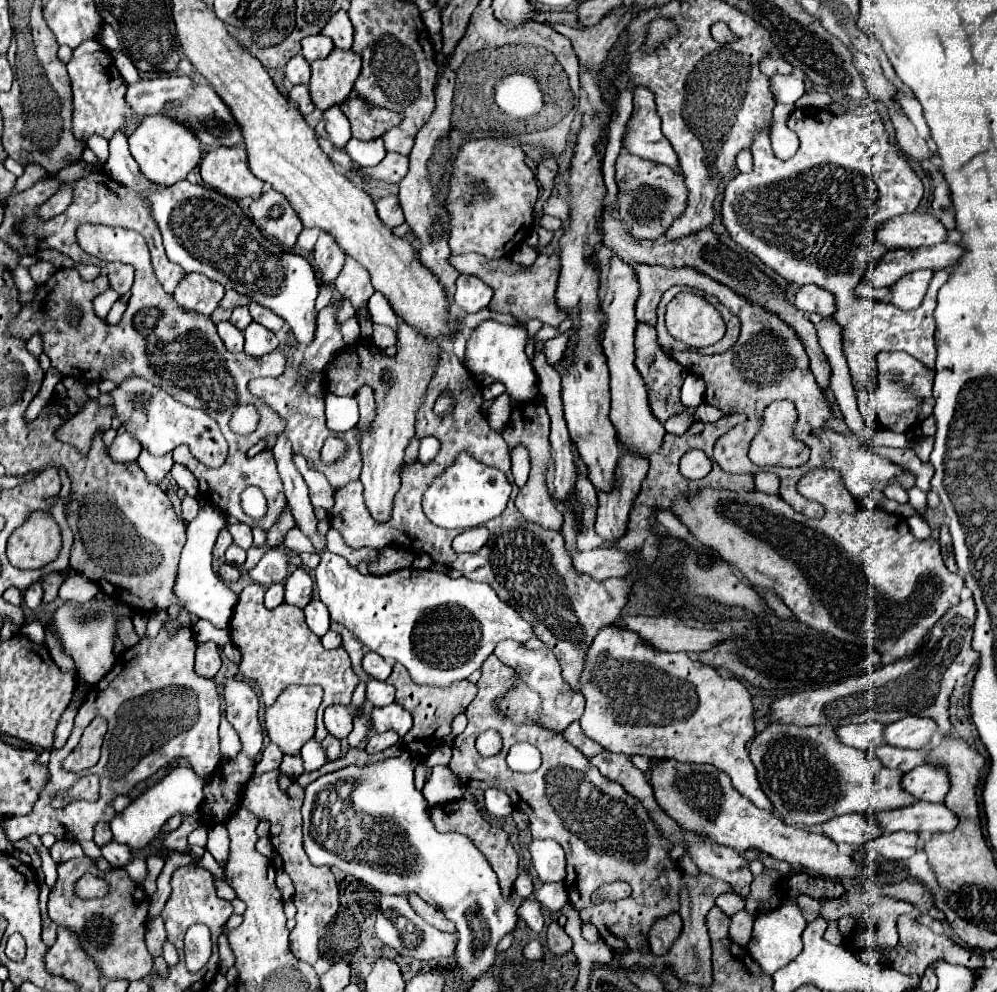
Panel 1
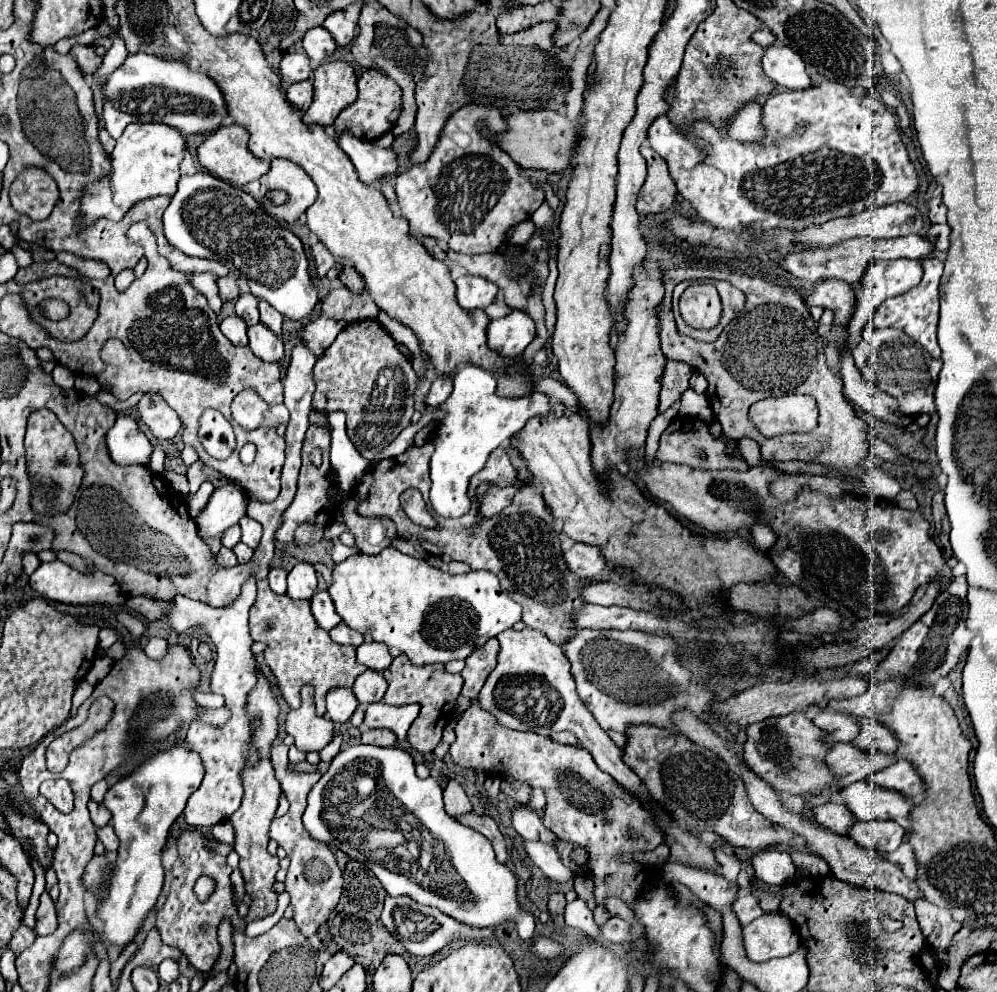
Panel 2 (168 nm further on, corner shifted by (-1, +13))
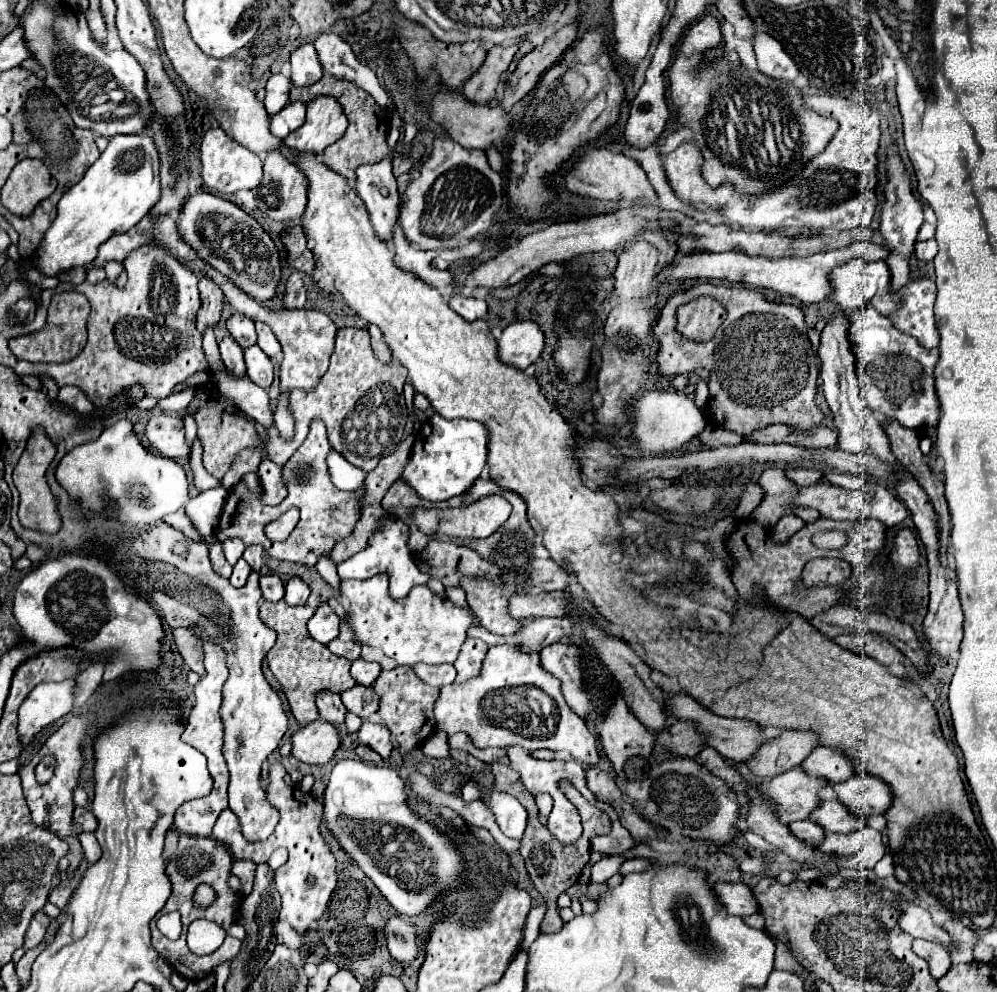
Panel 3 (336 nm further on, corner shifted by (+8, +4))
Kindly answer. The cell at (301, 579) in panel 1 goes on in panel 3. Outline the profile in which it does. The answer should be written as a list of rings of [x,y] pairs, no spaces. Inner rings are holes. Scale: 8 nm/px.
[[[292,577],[292,579],[288,579],[288,583],[286,583],[284,589],[286,589],[286,593],[284,593],[284,601],[286,601],[288,605],[304,605],[306,599],[308,599],[308,595],[310,595],[308,585],[306,585],[300,577]]]

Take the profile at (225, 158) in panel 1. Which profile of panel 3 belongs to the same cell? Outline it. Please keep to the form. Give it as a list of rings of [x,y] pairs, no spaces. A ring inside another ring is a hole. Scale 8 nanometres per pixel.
[[[208,129],[200,143],[200,175],[206,187],[214,193],[236,193],[240,189],[254,189],[262,179],[262,161],[246,147],[236,143],[224,129]]]

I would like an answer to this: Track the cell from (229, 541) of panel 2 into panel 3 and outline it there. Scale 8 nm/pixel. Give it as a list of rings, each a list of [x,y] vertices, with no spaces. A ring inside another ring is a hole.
[[[228,539],[228,541],[222,541],[222,549],[224,549],[224,557],[230,565],[236,565],[236,561],[242,557],[246,545],[240,541],[240,539]]]

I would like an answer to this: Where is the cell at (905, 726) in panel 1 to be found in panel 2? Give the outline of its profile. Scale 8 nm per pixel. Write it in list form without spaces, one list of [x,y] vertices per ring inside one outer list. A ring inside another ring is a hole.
[[[861,722],[861,732],[857,738],[851,740],[851,744],[869,754],[879,754],[879,752],[893,754],[897,750],[897,742],[893,740],[893,734],[885,732],[881,724],[869,724],[869,722]]]

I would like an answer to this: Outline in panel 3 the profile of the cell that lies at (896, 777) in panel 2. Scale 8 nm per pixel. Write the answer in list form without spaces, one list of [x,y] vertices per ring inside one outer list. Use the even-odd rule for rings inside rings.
[[[868,773],[854,775],[844,783],[836,783],[834,791],[838,793],[838,801],[842,801],[860,817],[884,815],[892,805],[892,791],[888,783]]]

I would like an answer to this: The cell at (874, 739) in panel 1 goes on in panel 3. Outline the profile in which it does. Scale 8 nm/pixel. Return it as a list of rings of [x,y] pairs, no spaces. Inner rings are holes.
[[[786,729],[776,739],[762,745],[756,757],[748,761],[748,767],[760,779],[780,775],[798,767],[800,761],[804,761],[804,757],[808,757],[808,753],[818,747],[818,743],[820,741],[816,741],[816,735],[812,731]]]

